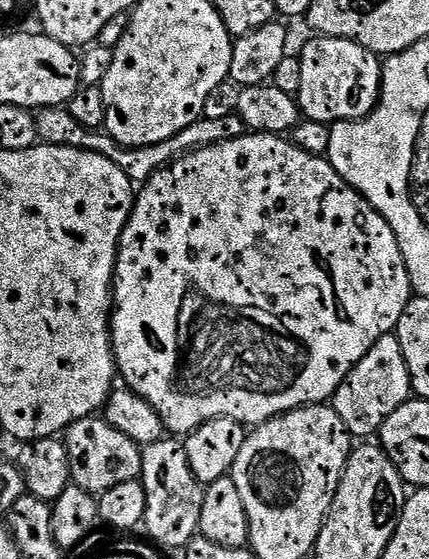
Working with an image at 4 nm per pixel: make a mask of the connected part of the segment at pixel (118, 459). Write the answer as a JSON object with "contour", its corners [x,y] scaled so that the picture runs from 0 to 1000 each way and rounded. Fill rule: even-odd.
{"contour":[[[193,753],[168,757],[152,778],[152,794],[156,803],[159,832],[163,835],[163,862],[205,884],[231,889],[242,878],[263,875],[273,866],[284,864],[317,841],[317,823],[326,819],[326,801],[315,801],[312,784],[289,784],[266,762],[252,760],[247,755],[212,757],[221,753]]]}

